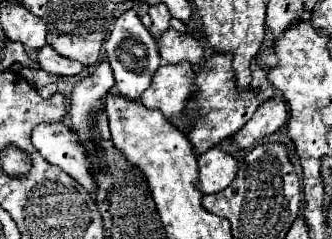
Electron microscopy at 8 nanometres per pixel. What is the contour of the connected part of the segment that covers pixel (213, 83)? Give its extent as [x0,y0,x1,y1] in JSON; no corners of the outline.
[175,44,275,154]

